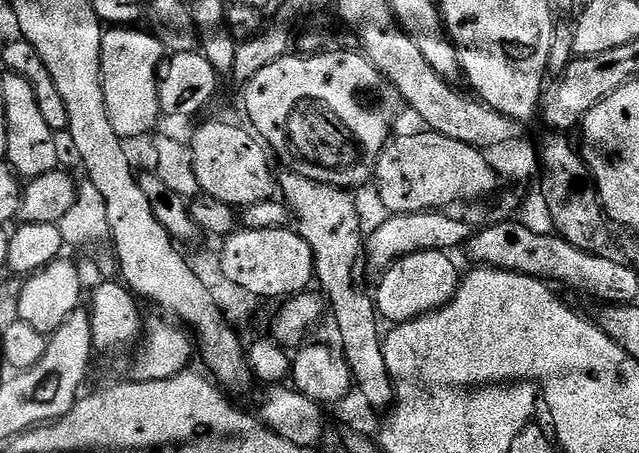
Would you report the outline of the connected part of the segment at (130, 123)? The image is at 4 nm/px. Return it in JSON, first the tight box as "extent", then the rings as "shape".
{"extent":[100,26,166,138],"shape":[[[112,26],[102,38],[100,77],[104,83],[106,114],[110,114],[110,126],[114,126],[121,138],[144,136],[162,120],[158,77],[166,60],[166,49],[151,31],[139,32],[138,29],[136,26]]]}

